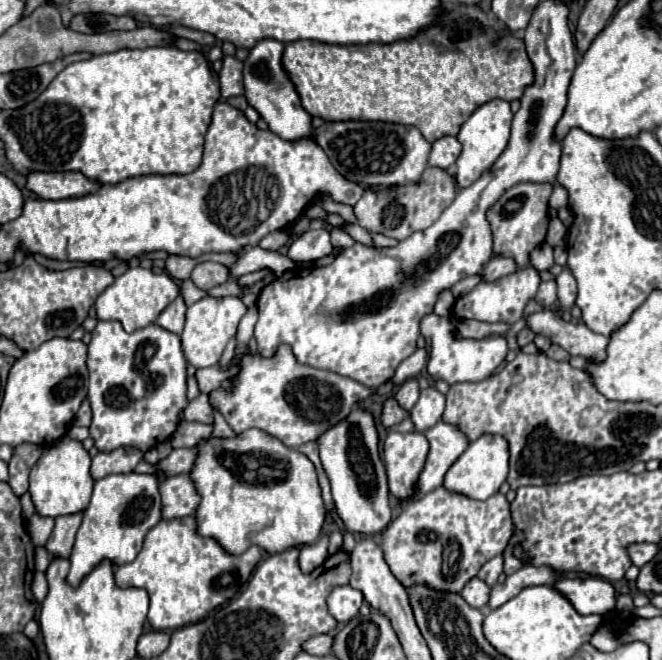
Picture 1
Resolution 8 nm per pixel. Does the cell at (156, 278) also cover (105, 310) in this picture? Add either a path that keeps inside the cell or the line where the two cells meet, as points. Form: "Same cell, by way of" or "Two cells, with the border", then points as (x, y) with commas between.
Same cell, by way of (125, 277), (110, 297)

